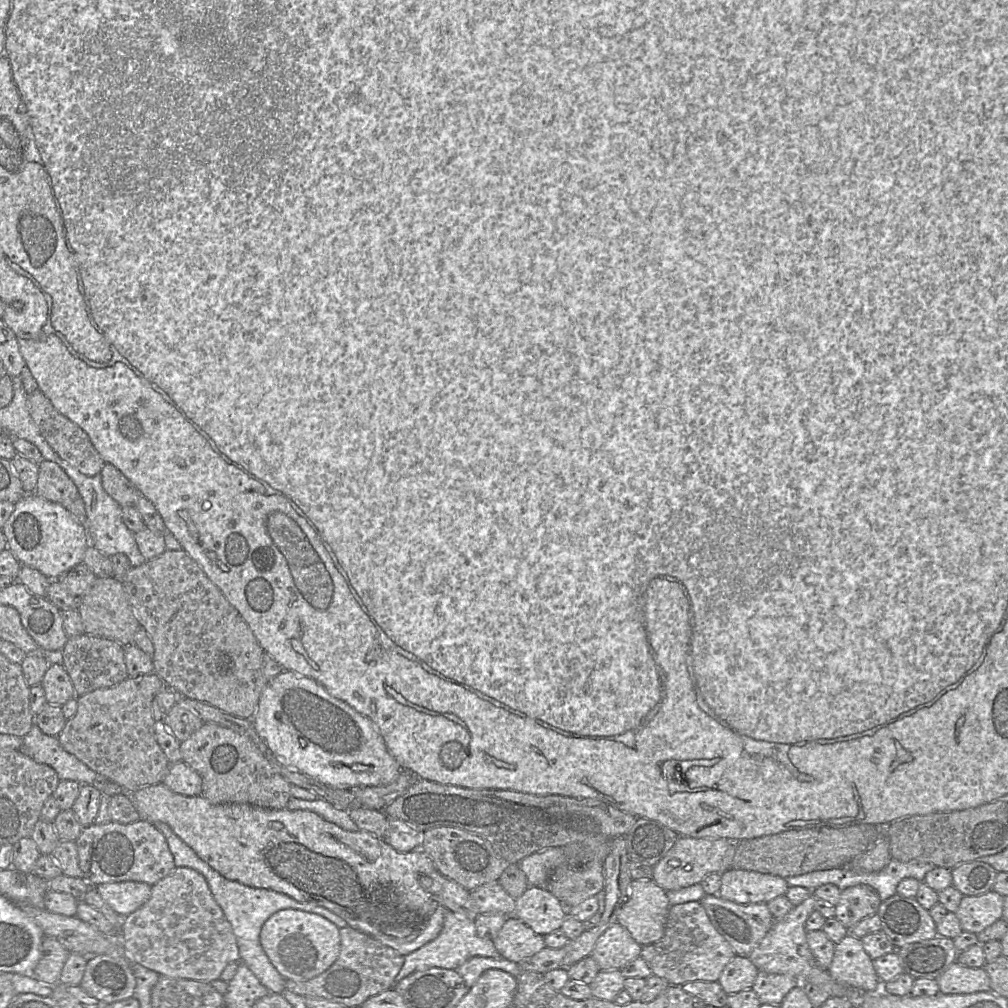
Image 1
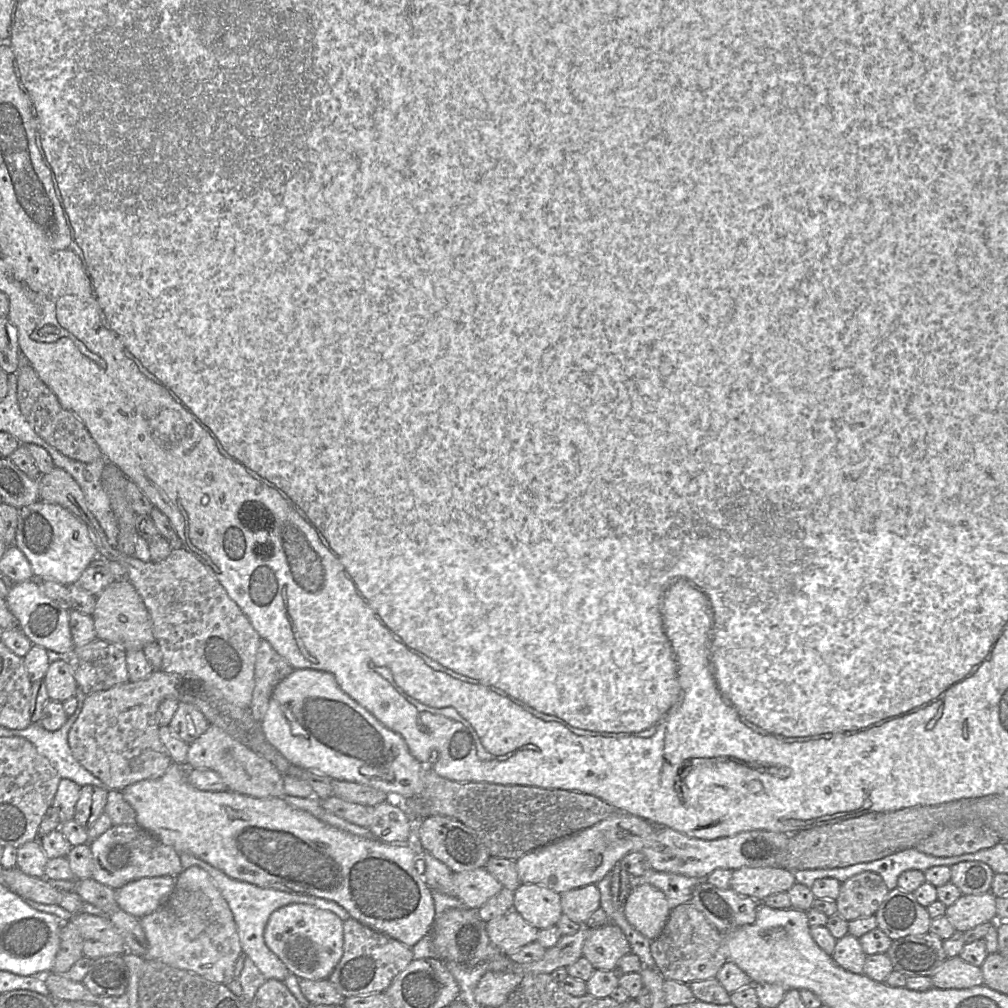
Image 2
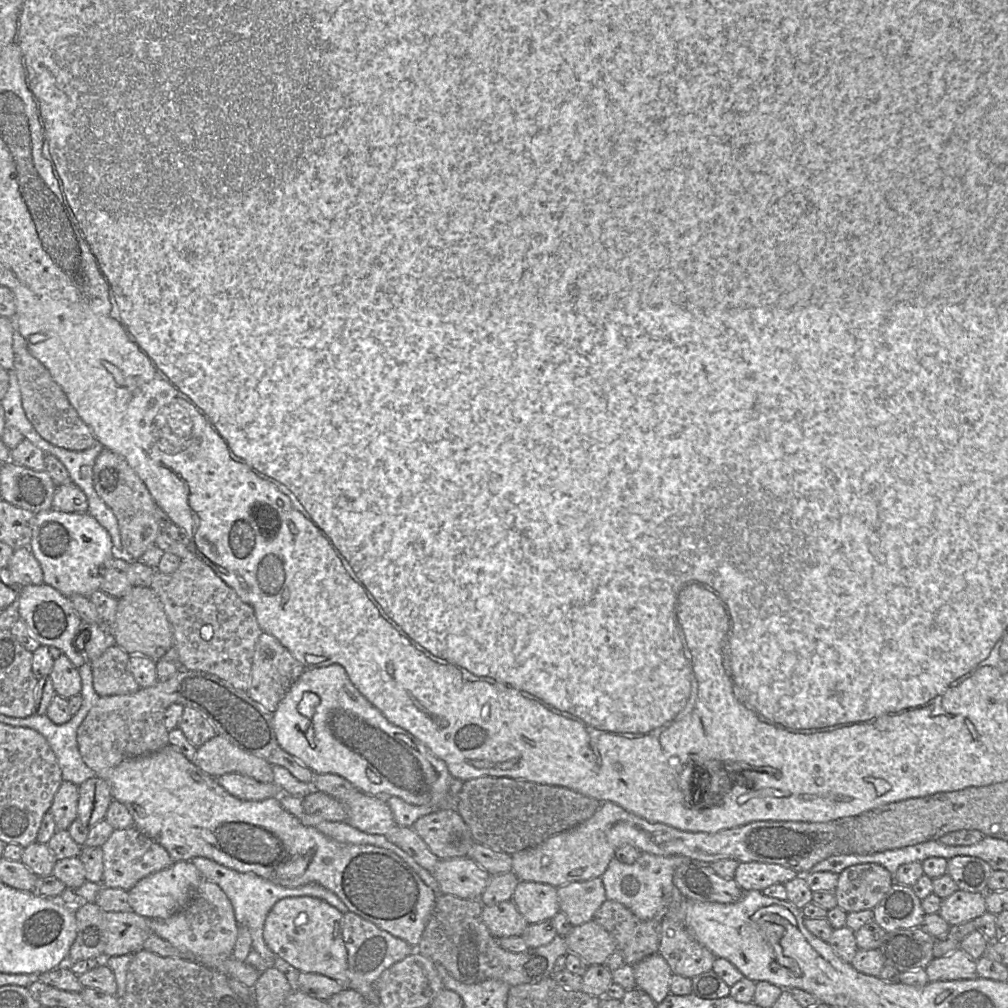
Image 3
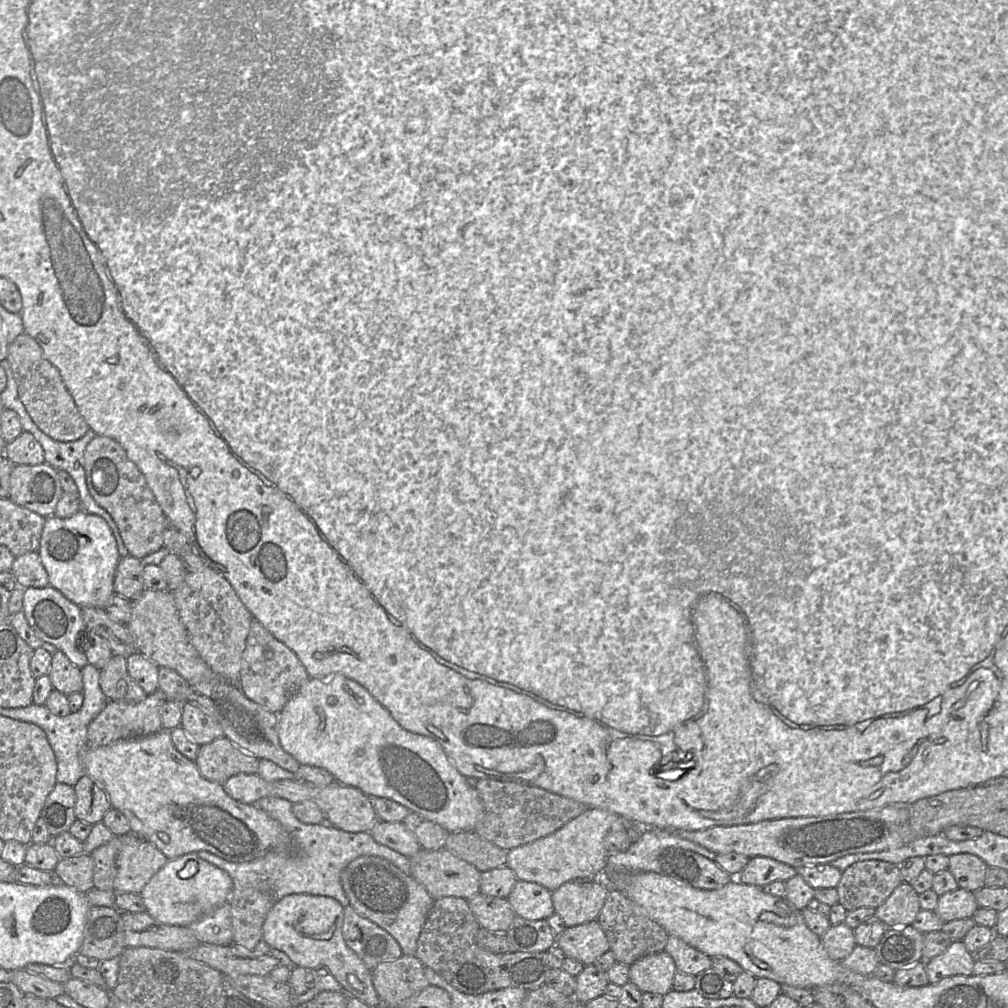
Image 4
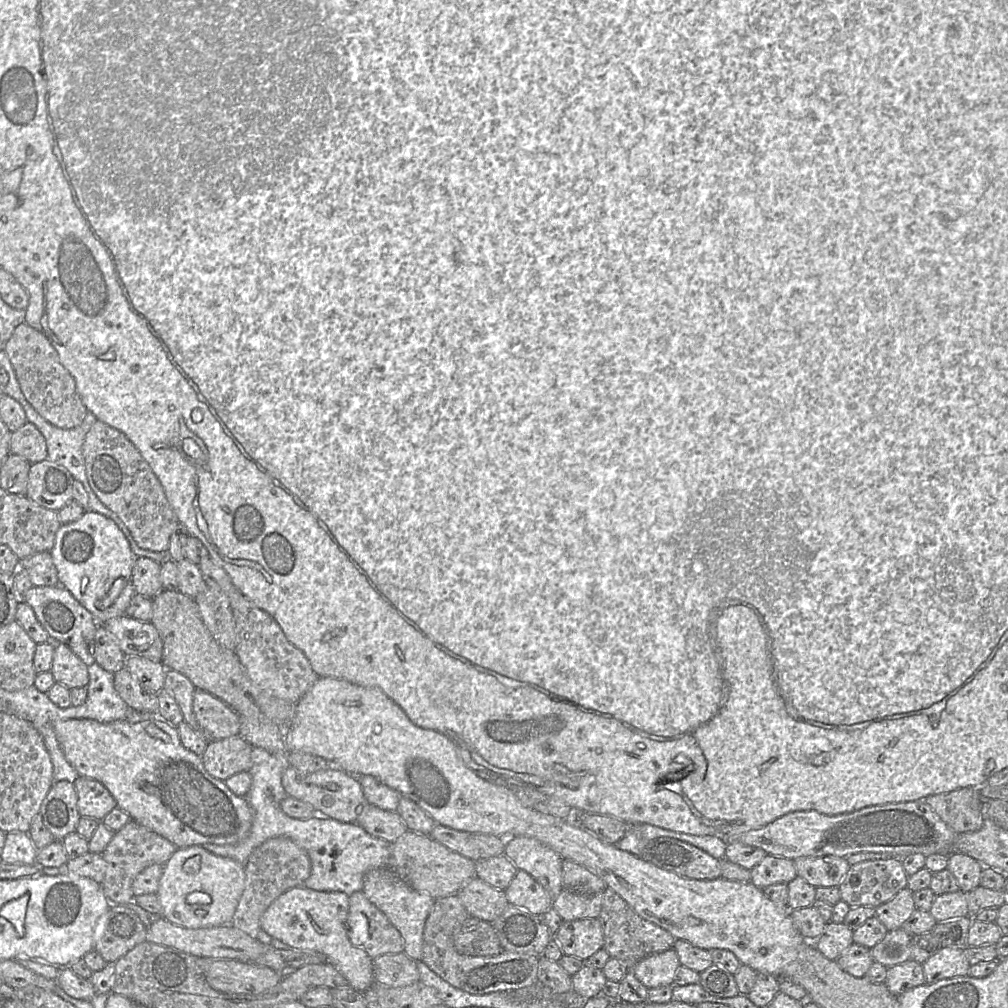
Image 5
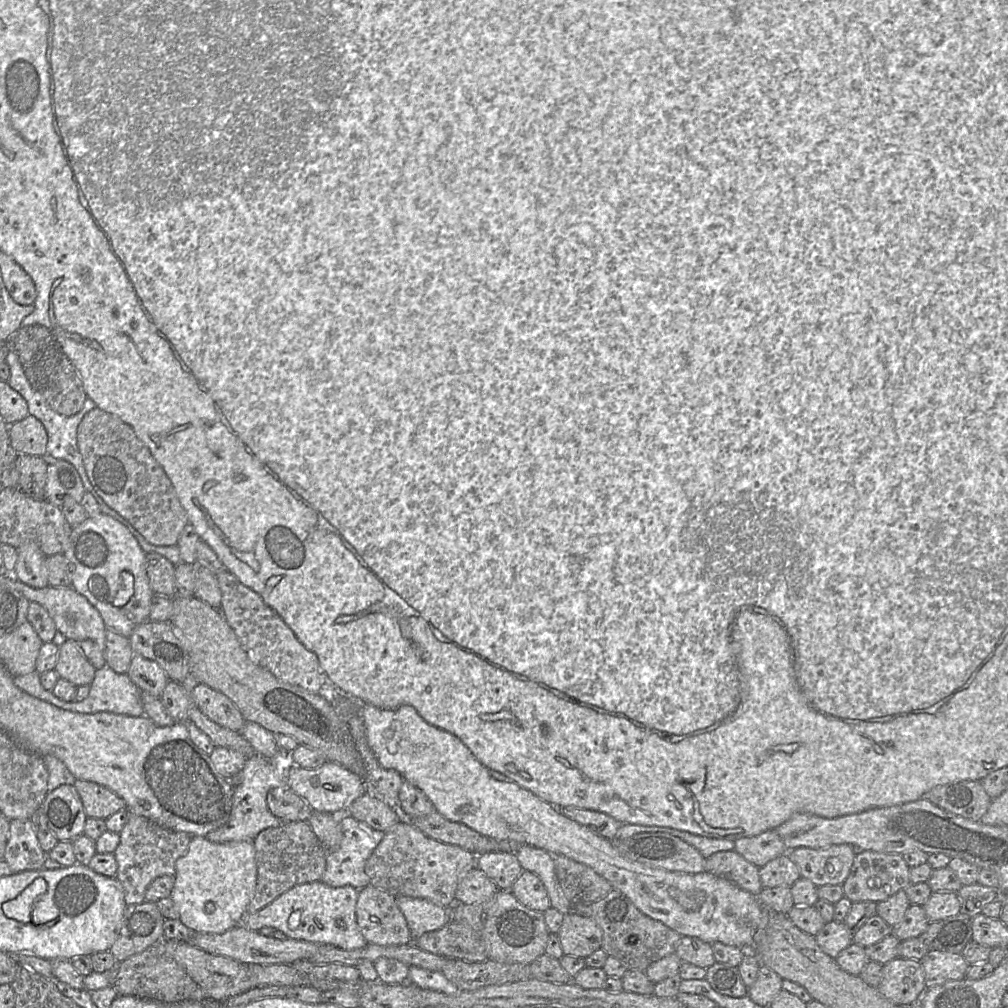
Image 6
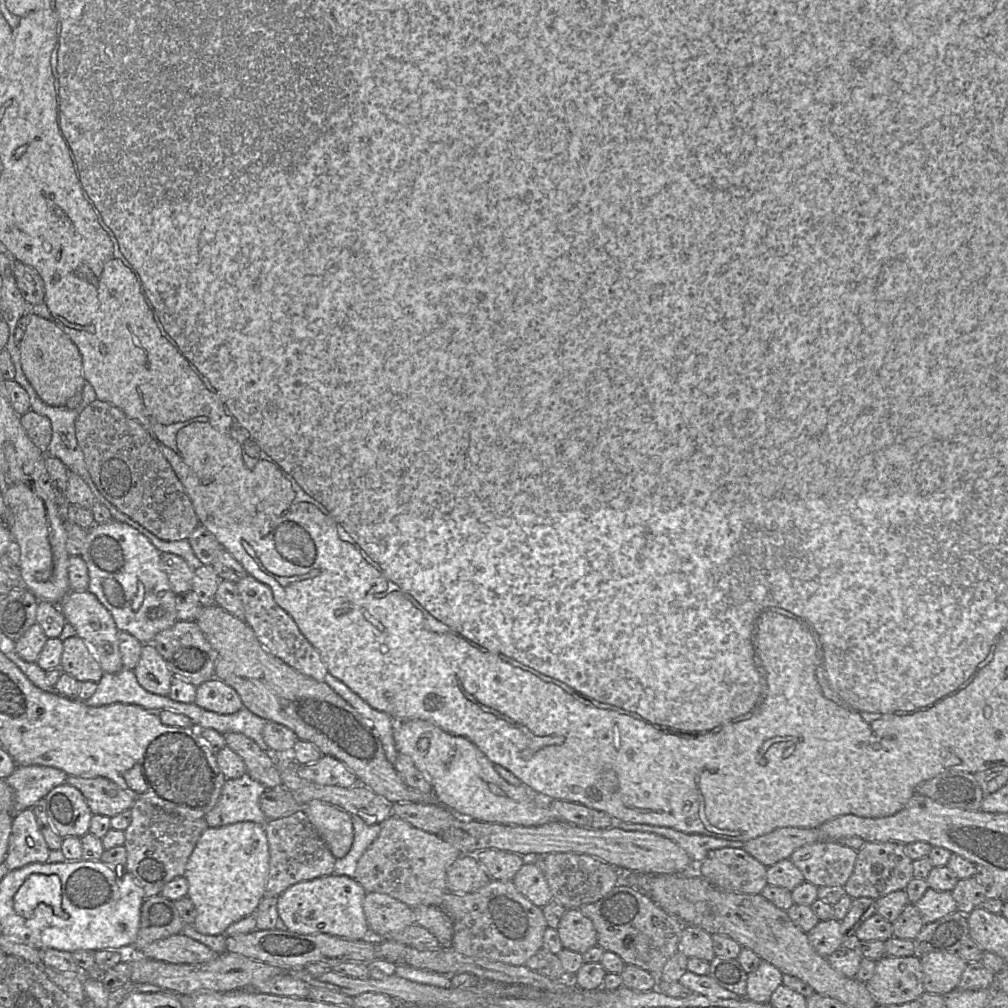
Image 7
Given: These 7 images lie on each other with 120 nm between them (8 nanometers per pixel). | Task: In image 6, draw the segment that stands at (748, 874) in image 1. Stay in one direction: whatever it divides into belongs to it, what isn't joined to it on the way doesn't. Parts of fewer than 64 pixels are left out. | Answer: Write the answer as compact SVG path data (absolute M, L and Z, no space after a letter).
M788 854L781 855L759 868L763 888L791 887L801 876Z

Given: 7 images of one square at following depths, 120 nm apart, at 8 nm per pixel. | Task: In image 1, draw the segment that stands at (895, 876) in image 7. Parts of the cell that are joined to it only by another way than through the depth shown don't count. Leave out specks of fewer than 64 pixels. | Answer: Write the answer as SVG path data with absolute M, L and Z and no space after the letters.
M856 885L840 892L835 906L835 918L850 930L859 921L877 914L881 900L877 892L867 885Z

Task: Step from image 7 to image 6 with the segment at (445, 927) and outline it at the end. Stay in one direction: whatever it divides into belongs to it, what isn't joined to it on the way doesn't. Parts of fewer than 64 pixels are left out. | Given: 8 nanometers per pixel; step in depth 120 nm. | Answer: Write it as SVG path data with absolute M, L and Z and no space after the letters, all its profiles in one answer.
M397 896L396 903L406 919L411 942L414 942L422 934L440 929L450 922L448 908L430 900Z

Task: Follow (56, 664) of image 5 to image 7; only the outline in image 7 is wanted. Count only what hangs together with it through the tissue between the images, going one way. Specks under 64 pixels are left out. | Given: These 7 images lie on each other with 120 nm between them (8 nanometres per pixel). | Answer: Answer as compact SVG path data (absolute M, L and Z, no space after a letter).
M77 635L63 641L59 667L79 682L98 682L104 674L97 656L94 656L85 641Z

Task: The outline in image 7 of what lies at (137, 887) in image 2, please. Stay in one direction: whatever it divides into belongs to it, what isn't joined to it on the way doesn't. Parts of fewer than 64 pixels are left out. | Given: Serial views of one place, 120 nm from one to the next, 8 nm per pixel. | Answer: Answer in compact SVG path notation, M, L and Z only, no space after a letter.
M250 821L203 831L186 864L187 896L196 909L194 928L207 935L224 934L233 923L252 914L264 898L269 875L269 845L264 825Z

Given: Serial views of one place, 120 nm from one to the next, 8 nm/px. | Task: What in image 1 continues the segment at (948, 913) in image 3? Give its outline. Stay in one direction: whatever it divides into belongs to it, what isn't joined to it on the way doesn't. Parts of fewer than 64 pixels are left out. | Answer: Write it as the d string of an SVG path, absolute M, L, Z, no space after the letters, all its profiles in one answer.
M991 890L978 896L963 896L955 915L961 930L978 934L1002 919L1004 897Z

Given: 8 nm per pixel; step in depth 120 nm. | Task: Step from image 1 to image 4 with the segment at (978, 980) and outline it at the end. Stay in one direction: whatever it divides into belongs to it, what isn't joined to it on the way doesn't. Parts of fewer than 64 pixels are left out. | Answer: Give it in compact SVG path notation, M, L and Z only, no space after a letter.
M953 941L945 952L924 963L928 983L936 984L950 976L973 975L975 959L962 941Z

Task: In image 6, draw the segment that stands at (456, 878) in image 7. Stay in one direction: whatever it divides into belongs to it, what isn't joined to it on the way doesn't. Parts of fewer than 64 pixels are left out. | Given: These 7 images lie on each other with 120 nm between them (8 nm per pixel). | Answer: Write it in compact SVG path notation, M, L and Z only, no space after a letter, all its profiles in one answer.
M474 867L459 881L455 892L455 903L473 905L489 901L499 889L483 871Z

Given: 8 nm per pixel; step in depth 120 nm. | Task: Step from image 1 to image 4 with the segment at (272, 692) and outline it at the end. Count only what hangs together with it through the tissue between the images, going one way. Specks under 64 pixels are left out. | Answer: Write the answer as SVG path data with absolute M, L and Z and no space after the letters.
M344 675L309 678L287 702L278 718L282 749L300 765L327 770L340 784L357 788L368 797L396 801L449 833L473 832L483 814L483 804L475 787L458 771L441 745L432 738L402 728L363 686Z

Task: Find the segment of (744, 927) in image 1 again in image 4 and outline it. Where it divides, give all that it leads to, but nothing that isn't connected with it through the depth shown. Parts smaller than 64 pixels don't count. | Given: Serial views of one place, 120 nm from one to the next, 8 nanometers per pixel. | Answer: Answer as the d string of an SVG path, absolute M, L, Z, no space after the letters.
M667 847L659 855L661 874L701 890L717 890L732 879L715 861L680 847Z

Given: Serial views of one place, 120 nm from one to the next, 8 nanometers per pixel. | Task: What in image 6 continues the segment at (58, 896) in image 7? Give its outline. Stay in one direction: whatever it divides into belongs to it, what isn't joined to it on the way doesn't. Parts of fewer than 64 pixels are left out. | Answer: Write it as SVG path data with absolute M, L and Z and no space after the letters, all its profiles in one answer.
M36 878L18 896L2 904L3 913L23 924L30 923L34 904L46 890L47 882L43 878Z

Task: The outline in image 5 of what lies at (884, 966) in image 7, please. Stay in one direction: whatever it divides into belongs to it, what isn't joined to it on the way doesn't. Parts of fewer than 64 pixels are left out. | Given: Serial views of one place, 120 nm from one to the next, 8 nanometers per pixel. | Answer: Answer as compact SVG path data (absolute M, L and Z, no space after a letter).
M911 959L887 968L885 986L895 996L925 983L922 964Z

